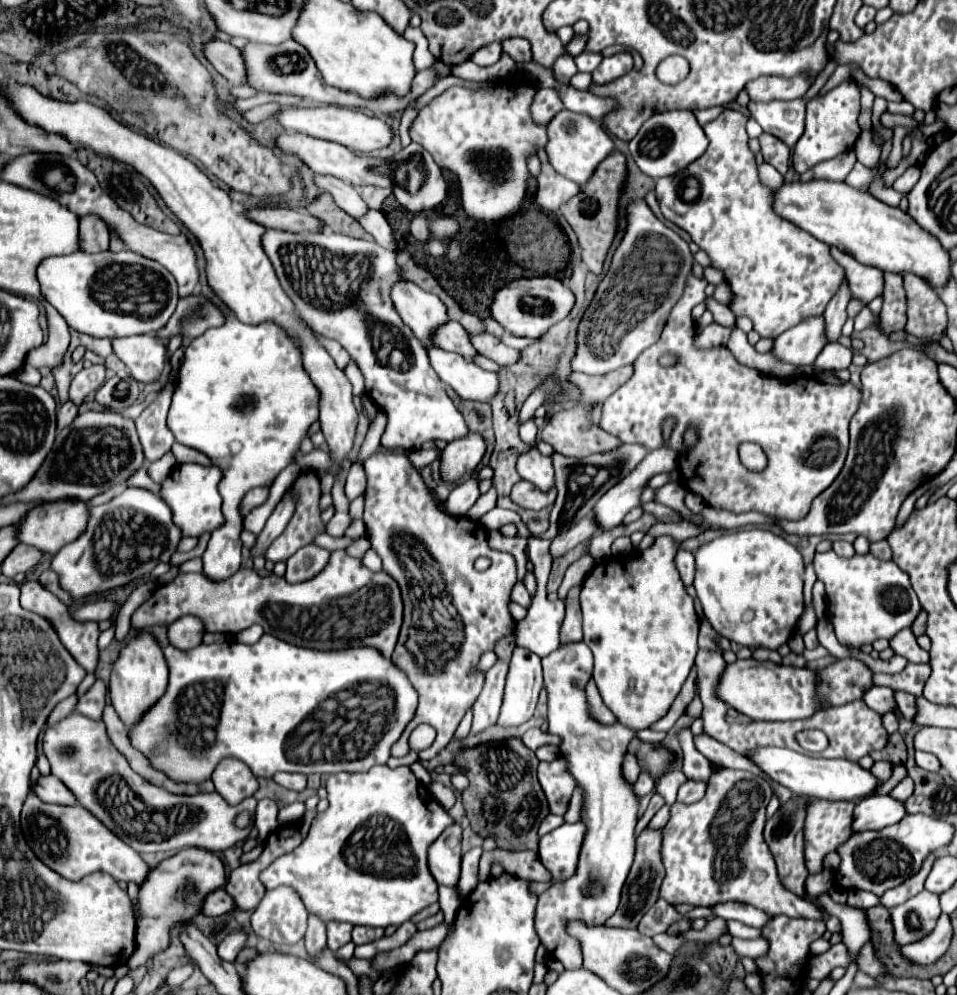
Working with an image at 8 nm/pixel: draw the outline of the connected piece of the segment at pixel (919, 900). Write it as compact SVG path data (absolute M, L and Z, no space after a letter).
M919 892L915 898L893 906L891 920L895 926L895 940L903 946L927 936L941 914L939 908L939 894L933 892Z

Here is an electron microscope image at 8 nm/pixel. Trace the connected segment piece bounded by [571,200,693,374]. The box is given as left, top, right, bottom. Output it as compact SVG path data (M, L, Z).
M637 200L627 206L625 210L625 234L621 238L621 244L617 246L611 266L603 280L599 282L595 290L593 302L587 306L579 326L577 326L577 350L571 360L571 368L585 374L607 374L611 370L617 370L621 366L633 364L635 358L655 344L659 340L659 334L663 330L663 322L667 322L667 314L671 306L675 306L677 298L683 294L683 286L687 276L691 274L693 254L687 246L687 242L677 236L671 228L667 228L647 206L645 200Z

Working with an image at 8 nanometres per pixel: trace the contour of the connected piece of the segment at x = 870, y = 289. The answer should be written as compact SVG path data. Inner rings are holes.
M831 248L831 254L847 270L847 280L853 298L861 298L865 304L869 304L875 296L883 294L883 272L879 268L859 264L855 258L837 248Z

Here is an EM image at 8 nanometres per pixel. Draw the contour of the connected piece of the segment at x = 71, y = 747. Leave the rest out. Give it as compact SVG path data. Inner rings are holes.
M75 712L69 718L47 726L43 752L51 762L51 774L75 794L77 802L139 854L183 850L189 846L223 852L237 842L247 840L251 832L251 828L237 828L233 820L243 810L255 812L257 800L253 796L231 806L217 792L185 796L149 784L131 770L125 756L113 746L103 720L91 720Z

